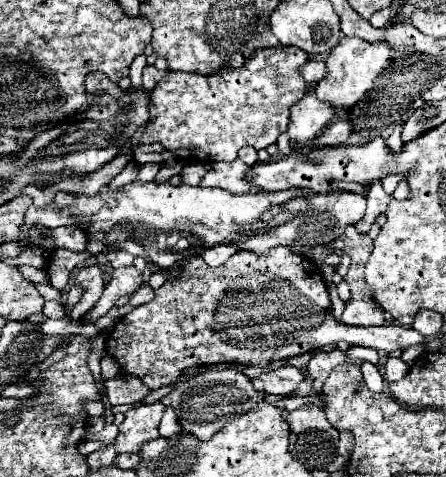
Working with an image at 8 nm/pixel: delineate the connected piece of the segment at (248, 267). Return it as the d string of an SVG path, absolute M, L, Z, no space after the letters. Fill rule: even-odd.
M273 247L265 255L237 251L219 267L209 267L201 257L187 257L179 281L161 285L153 301L135 307L113 329L107 337L107 353L151 391L175 383L189 367L211 363L267 367L273 361L339 341L385 353L429 341L411 327L345 327L335 321L329 311L327 285L319 277L317 265L305 255L293 255L287 247ZM251 311L267 311L267 321L261 321L265 317L251 317Z

